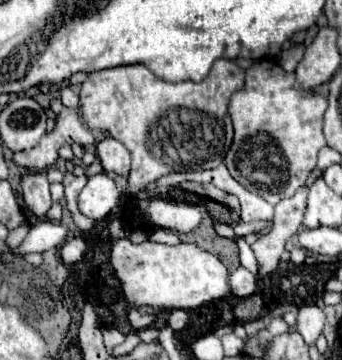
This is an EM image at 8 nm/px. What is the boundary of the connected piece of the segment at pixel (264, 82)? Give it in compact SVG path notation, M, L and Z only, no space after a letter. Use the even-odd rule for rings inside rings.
M274 59L254 61L246 71L244 89L230 99L234 143L224 163L232 177L272 205L292 197L316 167L318 151L326 145L322 135L326 107L324 97L294 89L294 75L286 73Z

